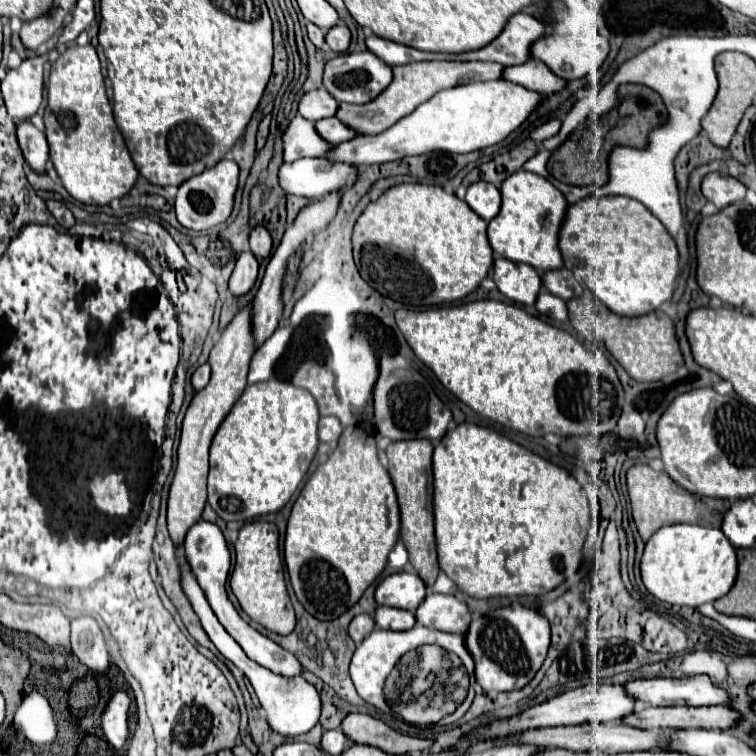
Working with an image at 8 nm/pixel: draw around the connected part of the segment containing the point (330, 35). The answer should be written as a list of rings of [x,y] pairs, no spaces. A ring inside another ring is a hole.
[[[345,24],[333,26],[333,28],[327,32],[327,44],[329,44],[329,48],[331,48],[333,52],[337,52],[337,54],[347,52],[347,48],[349,48],[349,44],[351,44],[351,32],[349,32],[349,28],[347,28]]]

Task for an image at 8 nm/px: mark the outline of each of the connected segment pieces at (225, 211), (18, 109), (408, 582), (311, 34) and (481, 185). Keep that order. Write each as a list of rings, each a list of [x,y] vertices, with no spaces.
[[[221,160],[217,166],[183,182],[175,198],[175,212],[177,212],[179,224],[195,232],[209,230],[213,226],[223,224],[233,212],[237,182],[239,182],[239,166],[233,160]]]
[[[33,56],[21,62],[19,68],[9,70],[5,80],[1,82],[1,92],[3,92],[3,100],[7,106],[9,116],[19,124],[23,120],[29,120],[31,116],[37,114],[41,100],[43,100],[43,64],[47,62],[47,56]]]
[[[395,572],[375,590],[375,600],[379,606],[393,606],[409,612],[415,612],[425,596],[427,586],[415,572]]]
[[[313,23],[307,24],[306,28],[308,37],[311,38],[311,42],[317,48],[321,48],[325,44],[325,34]]]
[[[475,182],[467,188],[465,202],[471,206],[473,212],[477,212],[485,222],[489,222],[499,214],[501,194],[489,182]]]

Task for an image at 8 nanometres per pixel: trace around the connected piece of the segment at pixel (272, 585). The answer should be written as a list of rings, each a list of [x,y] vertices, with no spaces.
[[[265,520],[247,522],[239,530],[235,542],[235,566],[229,578],[229,586],[237,596],[243,612],[259,622],[263,628],[275,634],[289,634],[295,628],[295,612],[287,594],[283,564],[279,556],[279,532],[277,526]]]

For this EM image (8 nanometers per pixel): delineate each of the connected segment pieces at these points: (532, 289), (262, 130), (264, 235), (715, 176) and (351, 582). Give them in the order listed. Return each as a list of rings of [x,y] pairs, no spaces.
[[[497,258],[493,264],[493,280],[501,294],[523,306],[533,306],[541,292],[541,278],[529,264],[513,264]]]
[[[271,114],[266,115],[261,124],[258,126],[256,135],[256,153],[258,153],[265,145],[267,137],[269,135],[269,128],[271,123]]]
[[[257,226],[257,228],[251,232],[249,250],[253,252],[253,256],[255,256],[257,260],[263,260],[263,258],[269,256],[269,252],[271,252],[271,236],[269,236],[269,232],[267,232],[263,226]]]
[[[711,172],[705,176],[703,184],[701,184],[703,196],[713,202],[719,210],[745,198],[745,184],[741,184],[737,178],[721,174],[721,172]]]
[[[345,428],[339,438],[339,446],[329,456],[329,460],[313,472],[297,502],[293,504],[289,516],[285,536],[285,564],[297,600],[317,620],[335,620],[337,616],[345,614],[373,584],[373,580],[385,570],[387,556],[393,550],[397,538],[397,496],[389,472],[381,466],[377,458],[375,438],[361,428]]]

